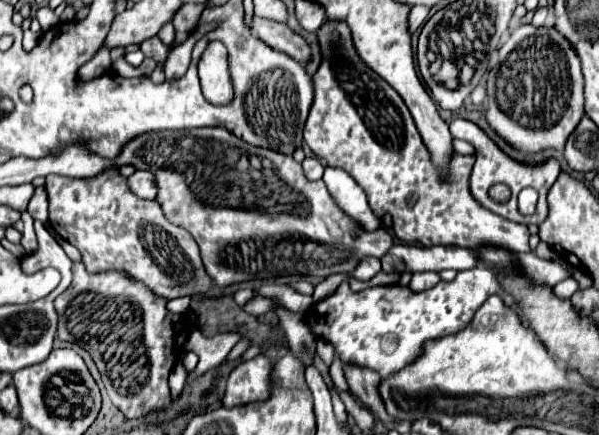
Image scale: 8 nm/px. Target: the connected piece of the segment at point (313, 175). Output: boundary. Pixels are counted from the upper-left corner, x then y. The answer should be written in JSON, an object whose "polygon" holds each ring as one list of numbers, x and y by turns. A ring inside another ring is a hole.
{"polygon":[[306,158,302,162,302,168,304,168,304,174,310,178,310,180,318,180,322,178,322,172,324,172,324,166,318,158]]}

